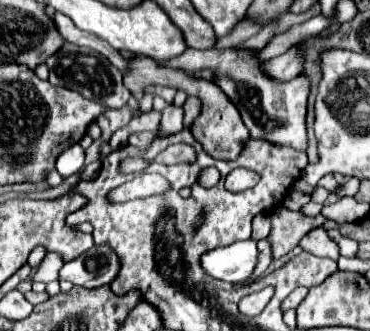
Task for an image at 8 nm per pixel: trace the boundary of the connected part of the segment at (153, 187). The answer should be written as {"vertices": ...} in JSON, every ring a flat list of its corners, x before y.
{"vertices":[[141,174,133,178,131,182,125,182,123,186,109,192,109,202,129,202,135,198,157,196,157,194,167,194,167,192,169,192,169,182,163,176]]}

